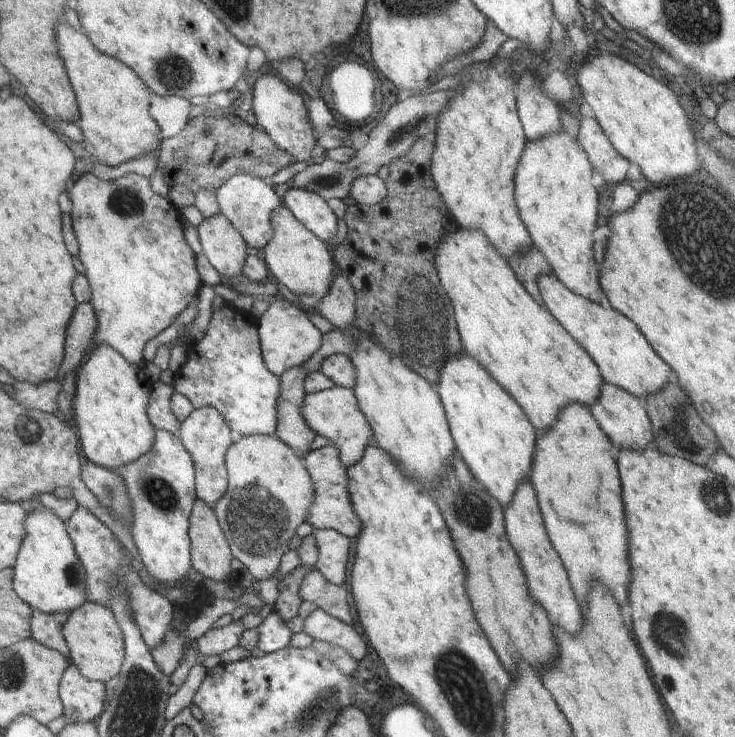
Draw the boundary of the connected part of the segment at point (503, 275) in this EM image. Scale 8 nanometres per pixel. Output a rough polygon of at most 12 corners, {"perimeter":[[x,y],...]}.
{"perimeter":[[485,233],[436,250],[466,352],[538,433],[604,386]]}

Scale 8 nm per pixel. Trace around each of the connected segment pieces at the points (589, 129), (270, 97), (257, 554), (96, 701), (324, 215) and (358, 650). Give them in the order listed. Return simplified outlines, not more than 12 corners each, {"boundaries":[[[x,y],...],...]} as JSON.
{"boundaries":[[[588,110],[577,139],[606,183],[624,182],[628,159]],[[278,74],[253,84],[257,124],[296,161],[316,148],[300,91]],[[276,436],[238,437],[213,507],[255,582],[278,570],[316,498]],[[72,664],[61,682],[67,721],[99,720],[106,683]],[[290,187],[285,205],[329,242],[338,220],[323,196]],[[324,609],[305,619],[303,631],[343,648],[355,661],[366,656],[358,632]]]}

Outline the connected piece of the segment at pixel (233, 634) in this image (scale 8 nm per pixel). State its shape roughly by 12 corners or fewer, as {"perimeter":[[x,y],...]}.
{"perimeter":[[240,620],[214,628],[198,640],[204,656],[218,656],[240,644]]}

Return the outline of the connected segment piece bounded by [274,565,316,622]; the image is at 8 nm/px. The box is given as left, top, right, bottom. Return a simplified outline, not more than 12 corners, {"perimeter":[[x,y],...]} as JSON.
{"perimeter":[[314,567],[295,569],[280,581],[274,612],[286,622],[298,616],[299,588]]}

